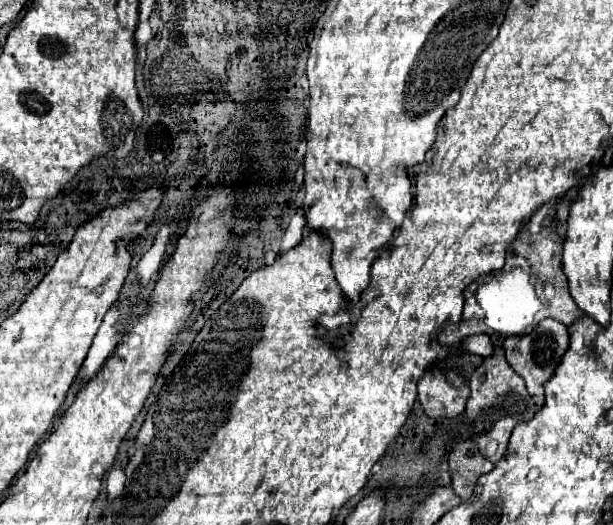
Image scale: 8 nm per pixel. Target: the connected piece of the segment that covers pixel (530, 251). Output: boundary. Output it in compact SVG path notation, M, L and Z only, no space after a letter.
M544 227L540 233L532 235L530 231L520 231L516 235L516 239L508 245L508 253L506 253L506 265L508 269L514 267L522 267L526 273L530 273L532 277L532 285L536 287L536 295L542 301L542 313L540 319L544 317L552 317L562 321L564 325L570 325L572 321L580 319L584 313L576 307L574 299L568 293L568 283L566 283L566 275L562 271L562 247L564 241L560 239L560 235L554 229Z

